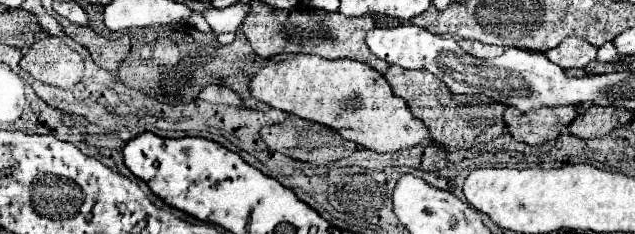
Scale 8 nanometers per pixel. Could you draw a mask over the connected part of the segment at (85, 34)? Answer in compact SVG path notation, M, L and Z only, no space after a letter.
M63 22L61 28L65 30L67 36L73 38L73 42L77 42L89 50L93 62L103 70L115 72L129 52L129 36L109 40L105 36L95 34L89 26L77 26L71 22Z

